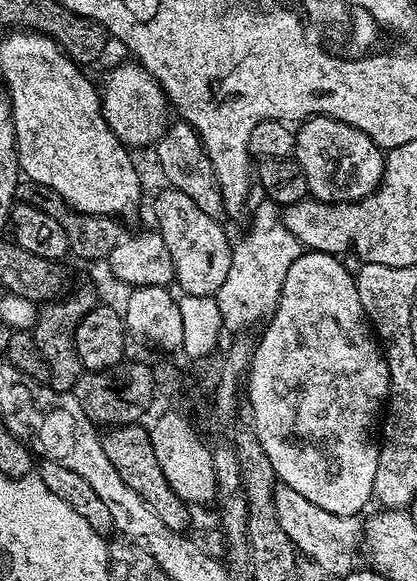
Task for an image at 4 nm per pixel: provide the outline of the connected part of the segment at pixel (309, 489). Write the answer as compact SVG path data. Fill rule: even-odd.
M304 250L287 271L280 304L266 326L264 337L256 341L252 368L246 377L246 399L254 410L258 442L274 466L276 479L310 498L314 506L330 510L330 514L360 516L368 500L373 499L380 453L376 431L392 379L388 358L358 298L355 275L331 252Z

